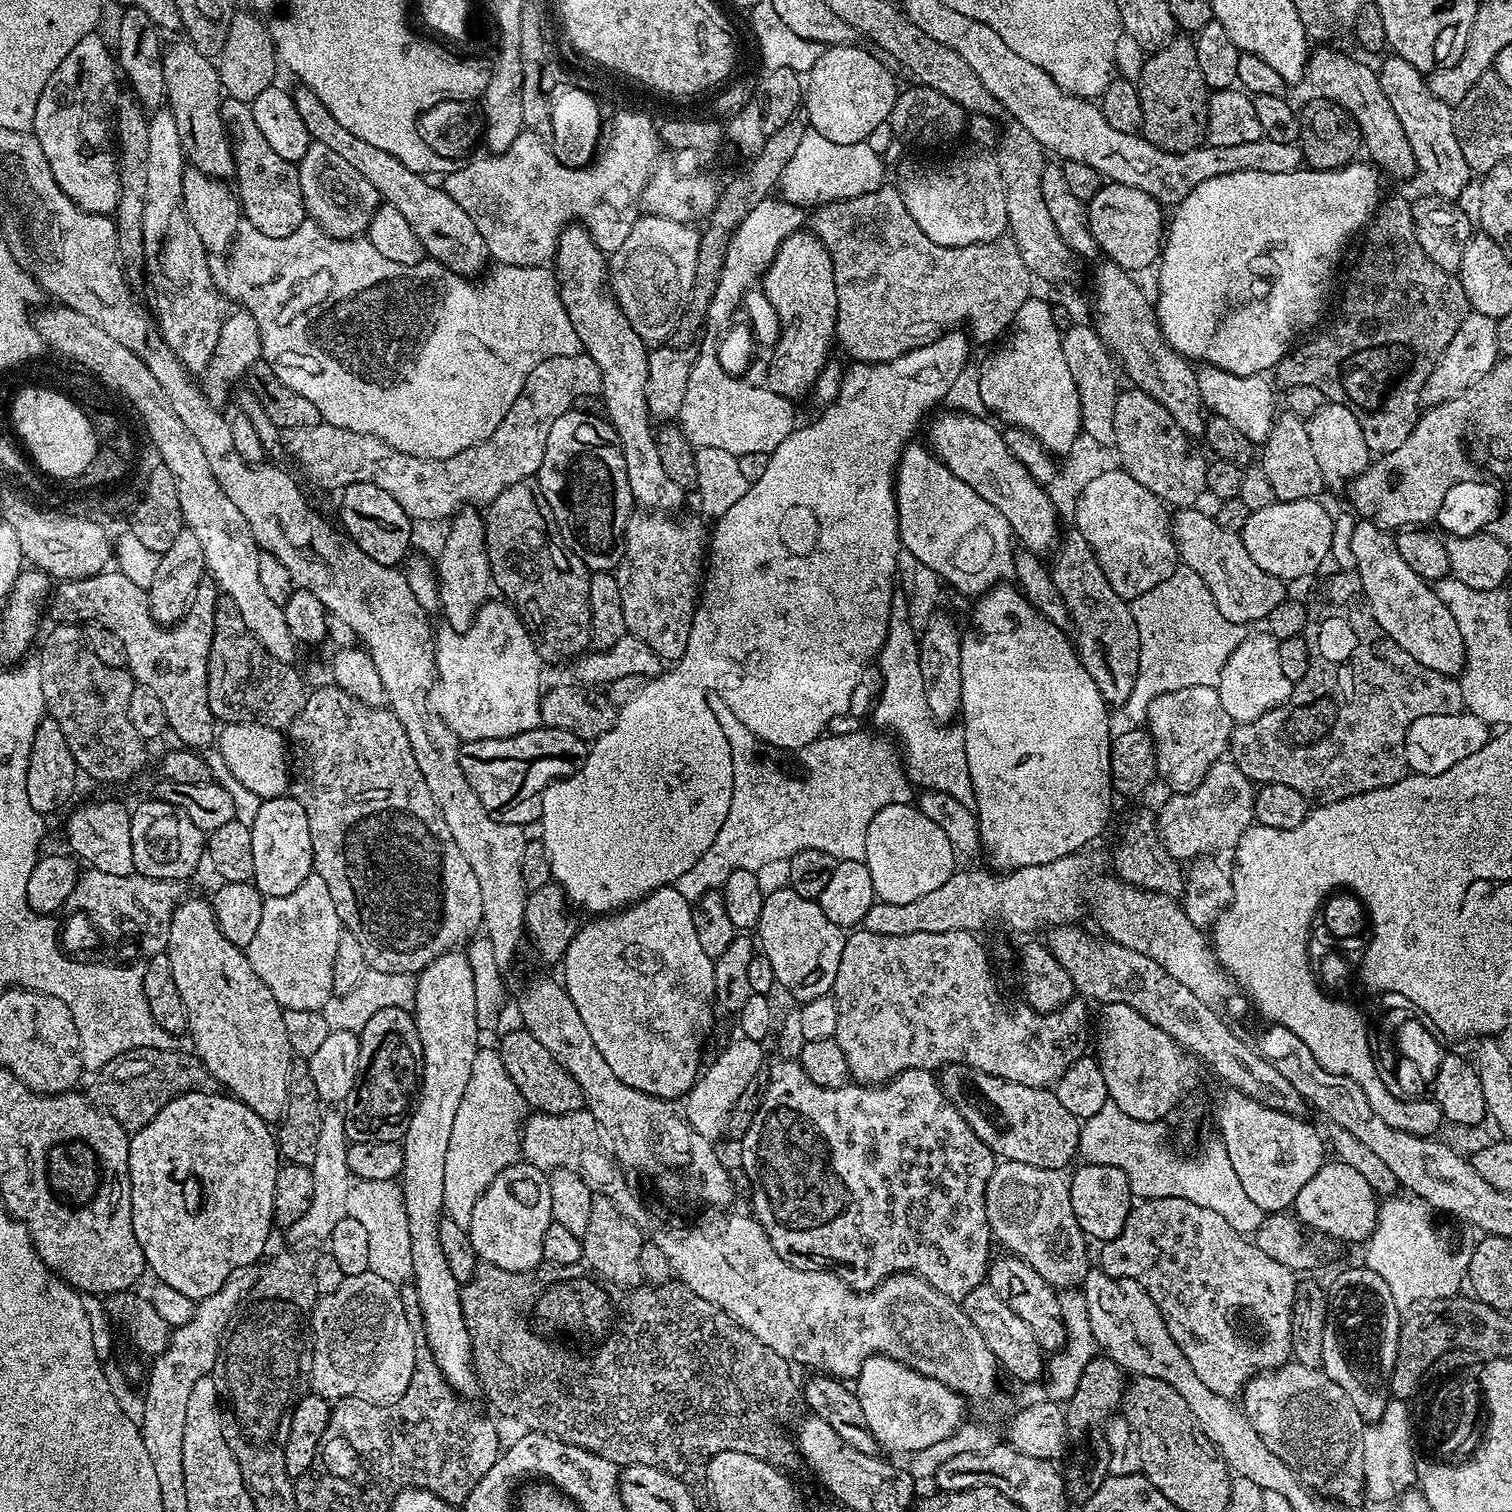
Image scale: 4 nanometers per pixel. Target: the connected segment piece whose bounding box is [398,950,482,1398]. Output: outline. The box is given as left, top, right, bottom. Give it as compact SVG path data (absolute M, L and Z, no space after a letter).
M453 950L434 958L416 976L416 1004L414 1009L418 1038L422 1042L424 1069L420 1079L418 1099L408 1117L408 1129L403 1138L404 1166L398 1177L400 1193L404 1195L404 1209L408 1219L408 1250L410 1269L416 1290L416 1303L419 1315L424 1315L424 1336L432 1347L431 1359L442 1370L446 1382L452 1389L465 1398L472 1398L478 1392L478 1377L472 1364L472 1339L462 1314L460 1289L462 1285L450 1271L450 1262L442 1254L440 1222L445 1219L444 1191L446 1190L446 1150L450 1150L450 1130L454 1130L454 1117L458 1115L458 1106L466 1086L470 1083L470 1070L476 1061L476 1052L482 1047L482 1031L475 1017L475 992L473 971L470 968L466 951Z

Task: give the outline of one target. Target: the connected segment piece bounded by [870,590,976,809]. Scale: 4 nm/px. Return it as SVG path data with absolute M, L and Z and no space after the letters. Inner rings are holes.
M893 591L886 638L878 657L880 677L884 685L880 698L870 713L870 720L877 724L877 729L889 728L893 732L888 731L902 749L904 771L913 785L921 784L921 789L950 794L950 798L958 798L962 806L975 809L974 786L970 782L970 770L966 766L964 729L941 724L930 714L918 664L914 659L918 648L917 640L918 633L908 621L906 598L901 591Z

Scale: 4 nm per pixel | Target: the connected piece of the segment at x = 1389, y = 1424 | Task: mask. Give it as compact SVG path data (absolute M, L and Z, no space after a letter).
M1395 1398L1389 1399L1383 1414L1378 1420L1365 1425L1361 1436L1363 1438L1363 1476L1364 1494L1372 1501L1380 1504L1393 1503L1400 1495L1407 1492L1417 1483L1416 1458L1412 1450L1410 1434L1409 1403Z

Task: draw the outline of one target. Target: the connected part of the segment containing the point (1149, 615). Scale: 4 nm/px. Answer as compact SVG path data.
M1183 566L1177 567L1166 582L1158 582L1154 590L1146 590L1146 594L1136 597L1131 601L1134 622L1138 626L1138 642L1140 643L1140 665L1138 666L1138 678L1134 682L1134 690L1128 701L1122 705L1122 712L1125 712L1133 725L1140 726L1145 723L1146 709L1151 700L1158 698L1168 691L1182 690L1190 686L1217 687L1222 674L1222 666L1238 650L1240 643L1244 641L1245 629L1239 624L1222 618L1206 582L1194 574L1194 570Z

